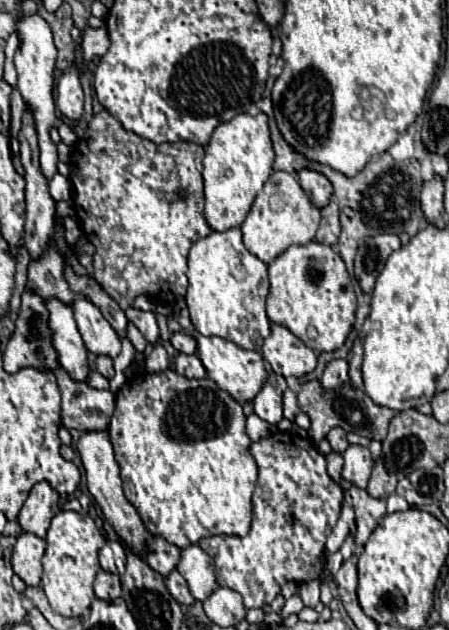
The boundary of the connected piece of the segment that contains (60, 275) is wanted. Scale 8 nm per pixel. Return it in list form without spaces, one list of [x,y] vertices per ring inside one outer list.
[[[53,239],[42,258],[30,261],[26,288],[38,292],[46,300],[56,298],[68,306],[72,306],[78,300],[78,296],[70,290],[70,284],[64,278],[64,260],[56,252]]]

